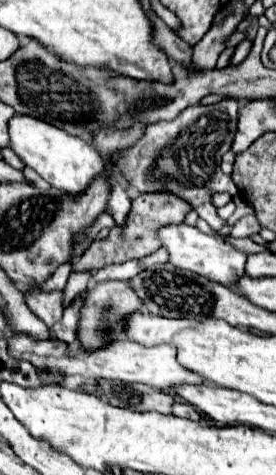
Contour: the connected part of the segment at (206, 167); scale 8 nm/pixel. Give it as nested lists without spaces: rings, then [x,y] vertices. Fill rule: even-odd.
[[[225,97],[213,105],[187,107],[173,121],[157,121],[149,125],[143,139],[131,149],[113,155],[113,161],[117,169],[125,175],[125,179],[133,187],[137,187],[137,191],[171,191],[181,199],[187,199],[199,213],[199,217],[217,231],[227,221],[217,215],[217,207],[213,205],[211,197],[221,191],[237,193],[231,177],[221,173],[219,169],[223,153],[229,151],[229,145],[235,137],[237,109],[239,99],[233,97]]]

